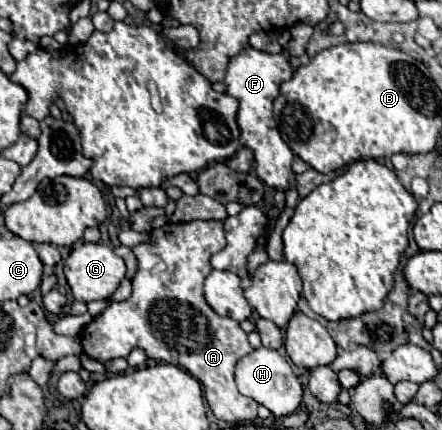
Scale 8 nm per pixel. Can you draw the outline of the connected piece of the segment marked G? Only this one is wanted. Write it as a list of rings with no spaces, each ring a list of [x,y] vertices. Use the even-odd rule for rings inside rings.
[[[82,241],[74,245],[72,253],[64,261],[64,275],[70,285],[70,291],[76,301],[84,301],[84,303],[108,299],[118,289],[120,281],[124,279],[124,273],[126,273],[124,261],[108,245],[100,245],[100,243]]]

